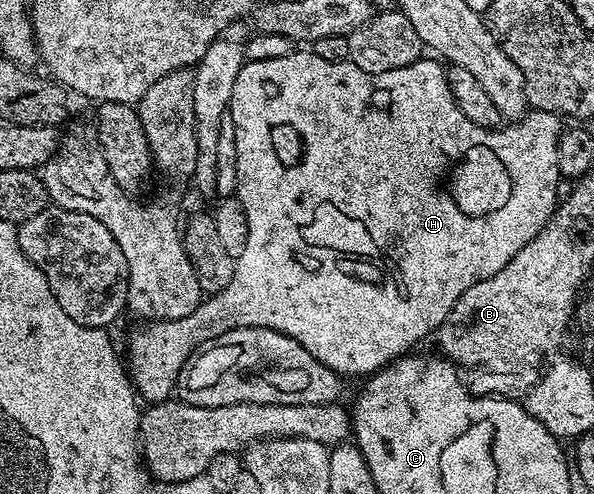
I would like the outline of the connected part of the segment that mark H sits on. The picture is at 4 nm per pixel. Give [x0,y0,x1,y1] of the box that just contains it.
[133,49,561,401]

